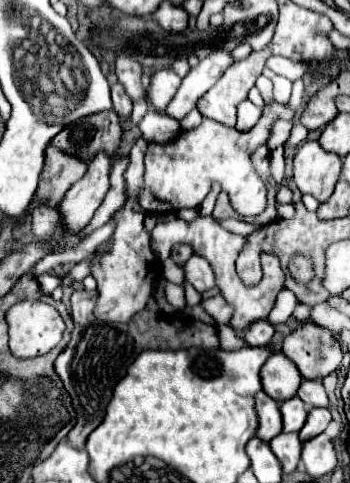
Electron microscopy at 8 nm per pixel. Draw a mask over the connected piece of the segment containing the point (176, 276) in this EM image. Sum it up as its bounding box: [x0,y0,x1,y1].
[163,259,185,283]

